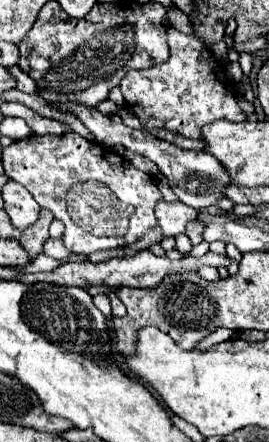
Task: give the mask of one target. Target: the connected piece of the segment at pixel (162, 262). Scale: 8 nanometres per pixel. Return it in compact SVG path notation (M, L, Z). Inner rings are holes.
M142 250L134 256L126 258L112 258L106 262L86 262L86 264L76 264L68 262L58 266L52 272L44 274L46 282L52 284L62 284L62 286L78 286L78 288L88 288L88 286L108 286L108 288L118 288L118 286L134 286L134 288L152 288L158 286L158 282L164 278L164 274L174 274L174 272L188 272L188 270L198 270L200 266L230 266L234 260L226 254L214 254L208 252L202 258L192 258L192 256L182 256L180 260L170 260L170 258L158 258L150 250Z

